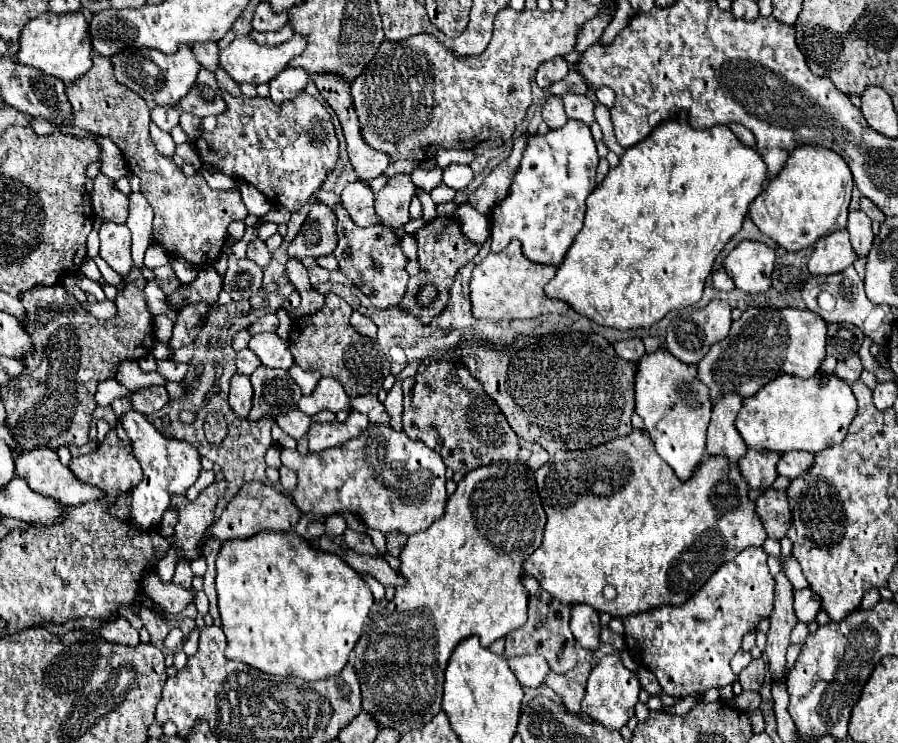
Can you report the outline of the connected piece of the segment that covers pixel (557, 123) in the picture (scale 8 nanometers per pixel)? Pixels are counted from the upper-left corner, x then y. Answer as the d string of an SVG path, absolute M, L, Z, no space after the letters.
M552 96L546 100L546 104L542 106L542 120L548 124L550 130L558 130L568 122L568 116L564 114L560 98Z

